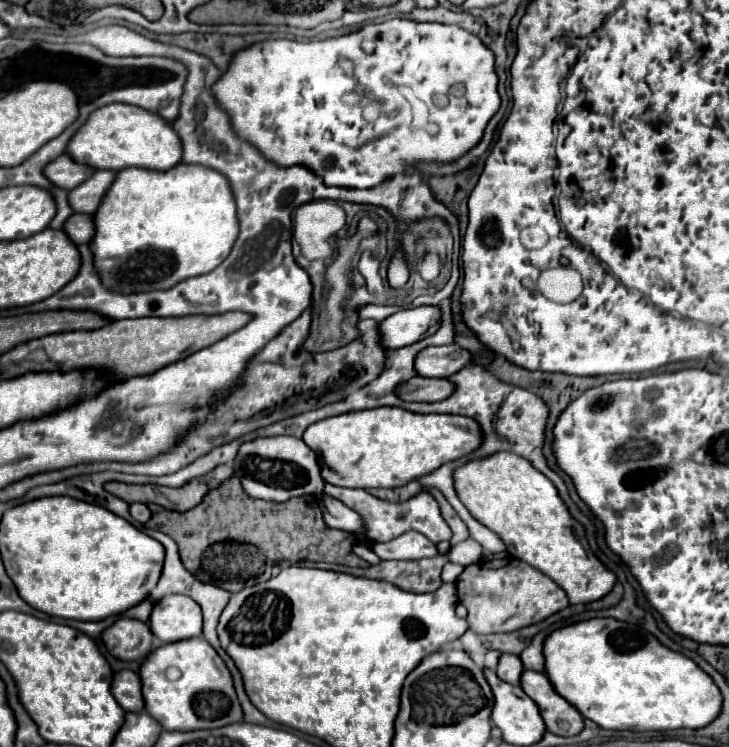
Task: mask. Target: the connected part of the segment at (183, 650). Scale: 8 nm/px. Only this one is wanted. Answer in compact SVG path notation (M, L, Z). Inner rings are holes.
M204 639L158 647L140 667L140 677L144 681L146 711L166 731L218 729L244 719L232 675L222 657ZM177 673L180 673L180 677L172 681L172 678L177 678Z

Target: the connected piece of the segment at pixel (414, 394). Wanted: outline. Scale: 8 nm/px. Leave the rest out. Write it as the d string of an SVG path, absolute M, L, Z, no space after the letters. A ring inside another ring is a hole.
M412 377L412 381L406 381L396 389L398 397L404 401L424 401L424 403L436 403L448 399L456 391L456 385L448 379L428 379L428 377Z

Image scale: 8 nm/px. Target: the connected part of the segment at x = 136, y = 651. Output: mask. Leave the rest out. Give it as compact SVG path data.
M118 619L102 633L110 655L122 661L144 661L152 653L152 629L136 619Z

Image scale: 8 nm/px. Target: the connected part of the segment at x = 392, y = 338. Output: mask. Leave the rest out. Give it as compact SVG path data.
M420 305L412 309L402 309L380 323L380 333L384 333L384 345L388 349L398 349L430 337L438 331L442 323L442 311L434 305Z

